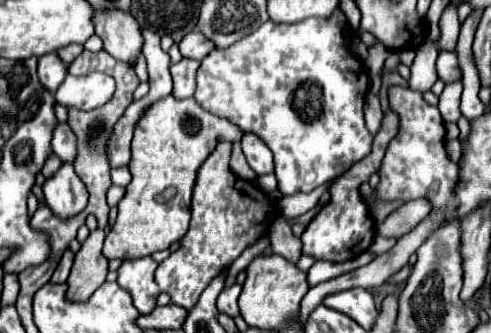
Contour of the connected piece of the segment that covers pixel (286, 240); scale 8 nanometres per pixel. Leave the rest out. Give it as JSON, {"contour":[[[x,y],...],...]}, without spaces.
{"contour":[[[278,214],[276,220],[272,220],[272,232],[268,232],[268,234],[272,240],[272,250],[296,264],[298,258],[302,256],[302,252],[300,252],[302,244],[300,244],[300,238],[292,234],[292,228],[282,214]]]}

